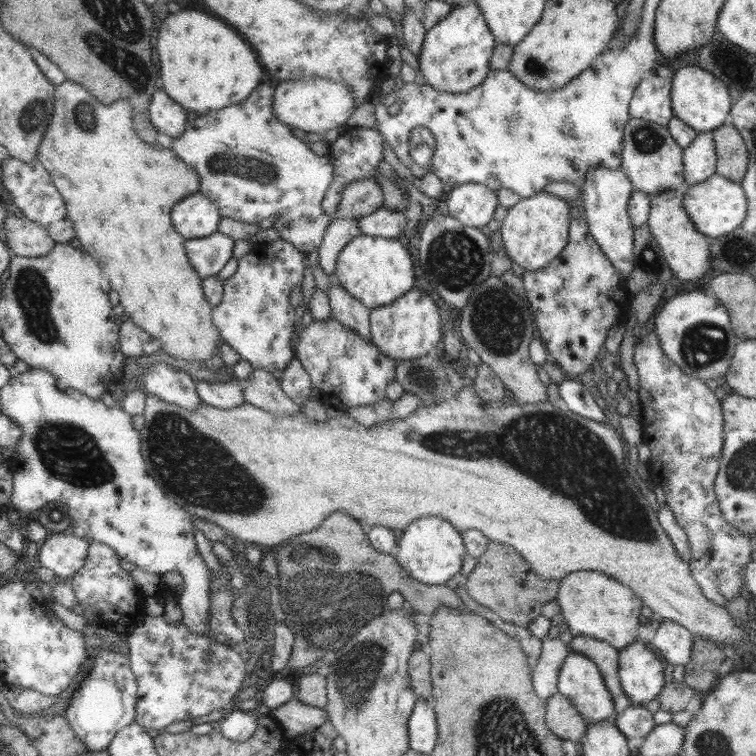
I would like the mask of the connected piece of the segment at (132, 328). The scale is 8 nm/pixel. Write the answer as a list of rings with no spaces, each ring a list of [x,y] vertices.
[[[127,320],[119,326],[119,347],[124,356],[133,359],[150,356],[163,349],[158,339],[134,324],[132,320]]]

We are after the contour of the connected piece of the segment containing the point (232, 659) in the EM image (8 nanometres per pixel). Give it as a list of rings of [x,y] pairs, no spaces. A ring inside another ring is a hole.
[[[164,614],[156,617],[147,615],[136,625],[125,642],[125,651],[137,680],[137,717],[134,722],[153,734],[163,732],[173,722],[192,720],[230,706],[236,692],[245,687],[248,678],[248,663],[233,650],[233,645],[212,642],[204,632],[192,632],[184,626],[183,619],[176,625],[170,625]]]

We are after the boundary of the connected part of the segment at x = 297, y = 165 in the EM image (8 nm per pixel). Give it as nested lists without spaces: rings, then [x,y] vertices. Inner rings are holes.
[[[257,89],[242,103],[198,115],[186,124],[178,138],[174,138],[171,149],[198,173],[199,193],[219,208],[221,217],[252,224],[276,216],[273,227],[278,230],[280,239],[305,253],[321,246],[330,219],[365,217],[384,207],[382,188],[376,178],[371,176],[345,186],[337,209],[330,217],[325,217],[321,204],[333,179],[332,160],[328,154],[316,155],[305,140],[297,138],[290,126],[275,117],[274,98],[260,96]]]

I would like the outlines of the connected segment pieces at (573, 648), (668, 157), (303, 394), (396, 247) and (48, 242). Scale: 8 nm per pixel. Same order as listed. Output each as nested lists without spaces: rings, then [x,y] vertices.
[[[573,636],[568,645],[571,652],[583,654],[594,661],[604,682],[607,684],[608,692],[612,695],[613,700],[618,696],[625,695],[618,676],[619,664],[617,660],[619,650],[616,650],[607,642],[596,640],[591,636]]]
[[[631,118],[624,127],[621,170],[632,186],[647,195],[656,195],[666,190],[684,190],[683,148],[673,139],[666,126]]]
[[[296,358],[290,361],[279,383],[288,398],[296,404],[302,405],[311,398],[310,390],[312,390],[313,384],[310,375]]]
[[[372,235],[356,236],[342,248],[336,260],[333,280],[336,280],[354,298],[368,308],[384,307],[396,300],[416,284],[416,264],[412,262],[405,241]]]
[[[9,208],[1,234],[12,255],[30,258],[46,256],[55,246],[48,231]]]

